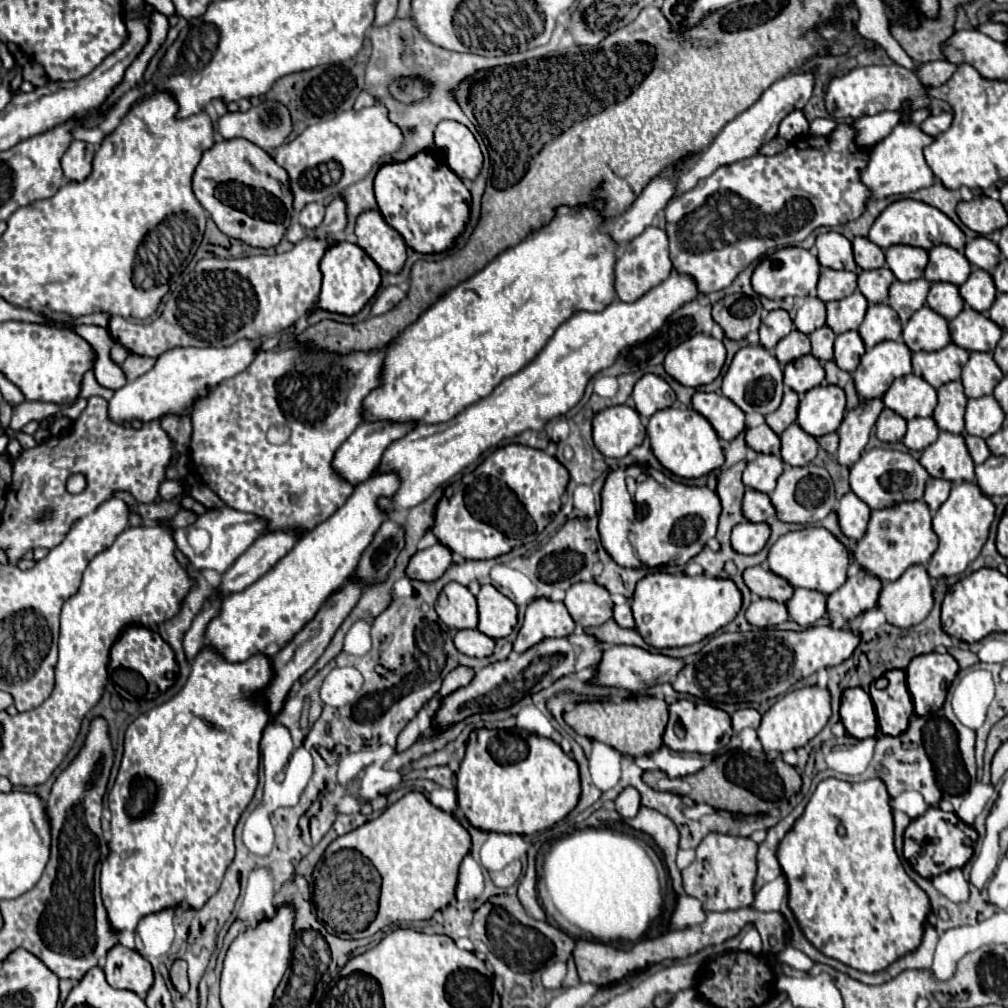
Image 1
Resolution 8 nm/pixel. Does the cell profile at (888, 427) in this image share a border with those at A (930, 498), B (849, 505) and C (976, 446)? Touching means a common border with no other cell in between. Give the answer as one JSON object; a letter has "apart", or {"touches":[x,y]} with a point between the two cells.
{"A":"apart","B":"apart","C":"apart"}

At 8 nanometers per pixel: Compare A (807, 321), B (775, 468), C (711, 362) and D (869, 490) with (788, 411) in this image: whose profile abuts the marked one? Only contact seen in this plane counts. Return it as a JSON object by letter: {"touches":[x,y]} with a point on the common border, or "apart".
{"A":"apart","B":"apart","C":"apart","D":"apart"}

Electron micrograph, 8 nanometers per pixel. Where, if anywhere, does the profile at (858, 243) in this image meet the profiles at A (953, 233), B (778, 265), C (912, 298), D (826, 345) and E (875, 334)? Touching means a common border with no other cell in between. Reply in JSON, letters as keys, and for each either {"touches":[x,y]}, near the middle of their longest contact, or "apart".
{"A":{"touches":[875,244]},"B":"apart","C":"apart","D":"apart","E":"apart"}

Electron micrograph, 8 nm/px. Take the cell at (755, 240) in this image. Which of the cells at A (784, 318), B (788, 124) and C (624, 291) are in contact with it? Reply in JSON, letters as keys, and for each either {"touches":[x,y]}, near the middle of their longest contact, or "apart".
{"A":"apart","B":{"touches":[799,139]},"C":{"touches":[668,247]}}

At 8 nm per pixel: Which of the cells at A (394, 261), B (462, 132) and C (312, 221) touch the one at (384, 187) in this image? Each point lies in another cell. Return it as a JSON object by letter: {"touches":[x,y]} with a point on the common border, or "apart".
{"A":{"touches":[393,228]},"B":{"touches":[449,167]},"C":"apart"}

